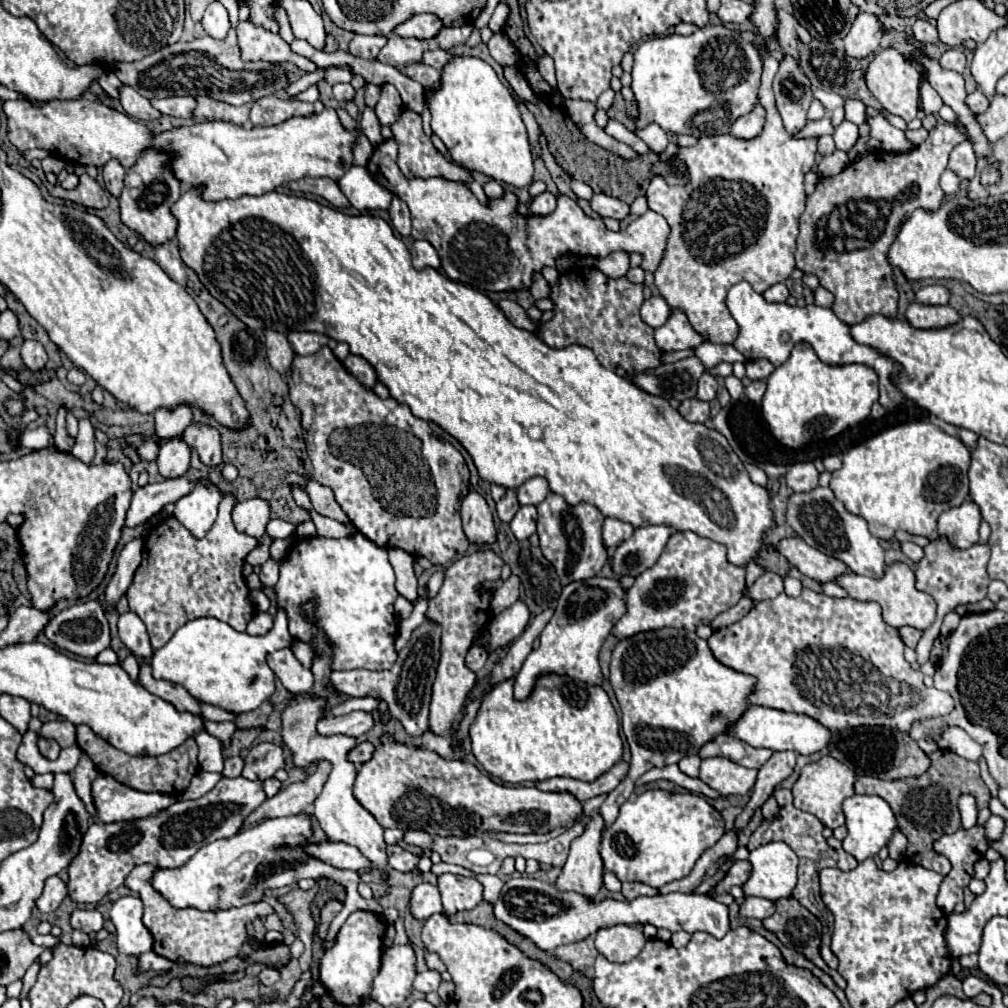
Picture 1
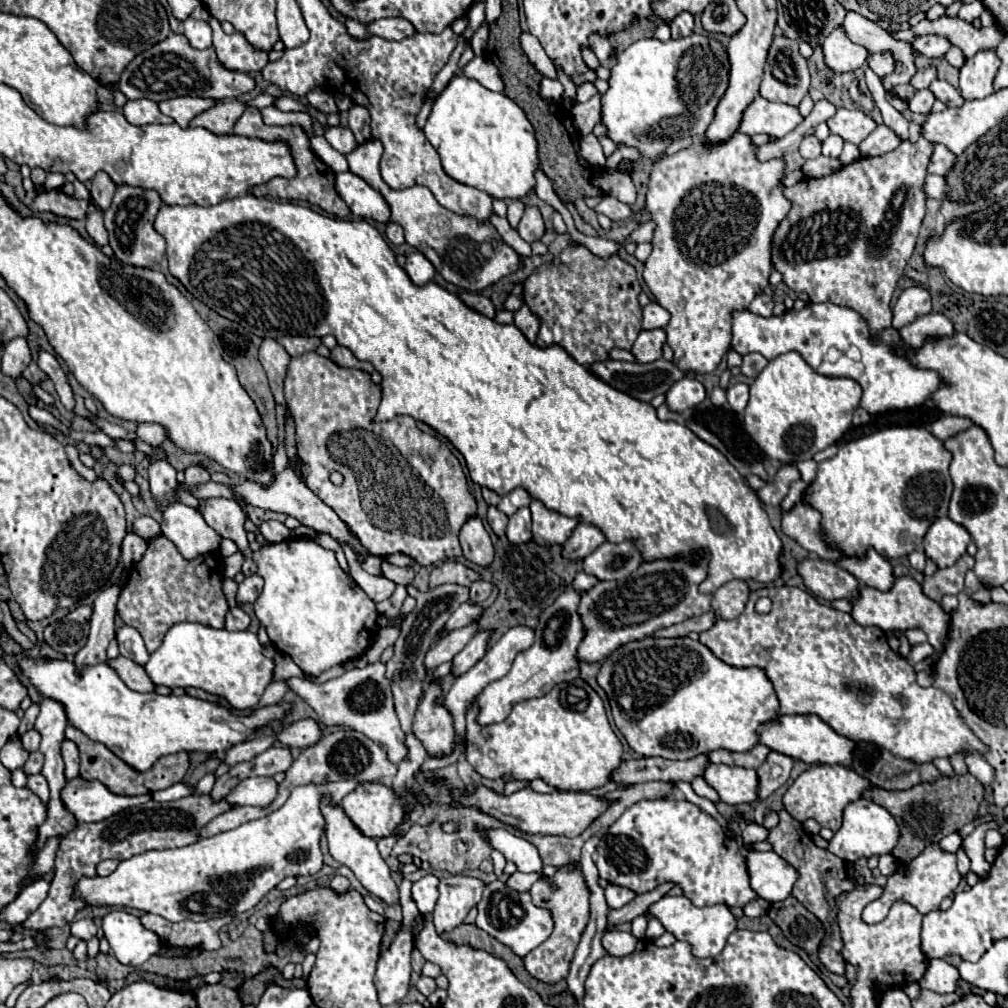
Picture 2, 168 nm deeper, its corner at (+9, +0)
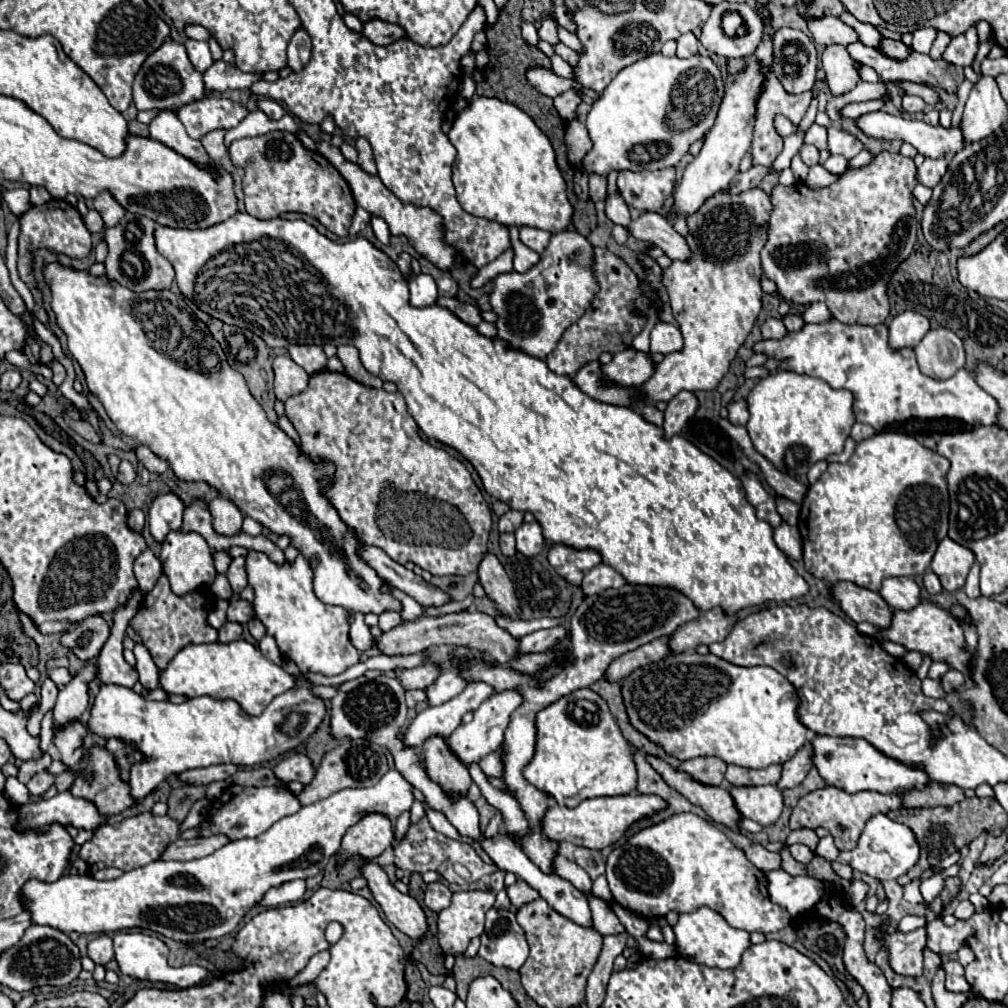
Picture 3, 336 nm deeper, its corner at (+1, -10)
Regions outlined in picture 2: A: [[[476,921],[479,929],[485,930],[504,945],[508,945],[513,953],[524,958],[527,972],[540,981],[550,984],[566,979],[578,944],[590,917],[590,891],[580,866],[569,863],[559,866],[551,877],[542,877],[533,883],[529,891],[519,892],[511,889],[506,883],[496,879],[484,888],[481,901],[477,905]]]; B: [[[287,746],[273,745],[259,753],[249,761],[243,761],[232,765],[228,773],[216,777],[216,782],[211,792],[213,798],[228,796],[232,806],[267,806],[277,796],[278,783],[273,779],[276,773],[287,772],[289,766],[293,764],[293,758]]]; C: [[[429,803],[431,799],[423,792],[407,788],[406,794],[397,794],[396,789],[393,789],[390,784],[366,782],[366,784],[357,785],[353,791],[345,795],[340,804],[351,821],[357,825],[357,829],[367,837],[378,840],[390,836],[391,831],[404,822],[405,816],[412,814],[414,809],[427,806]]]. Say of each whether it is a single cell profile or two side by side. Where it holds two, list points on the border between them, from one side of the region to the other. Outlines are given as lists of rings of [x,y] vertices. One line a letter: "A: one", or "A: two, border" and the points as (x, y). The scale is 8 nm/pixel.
A: two, border (528, 891), (536, 906), (543, 906), (550, 912), (553, 927), (550, 934), (523, 957)
B: two, border (272, 776), (248, 776), (241, 780), (228, 795)
C: one

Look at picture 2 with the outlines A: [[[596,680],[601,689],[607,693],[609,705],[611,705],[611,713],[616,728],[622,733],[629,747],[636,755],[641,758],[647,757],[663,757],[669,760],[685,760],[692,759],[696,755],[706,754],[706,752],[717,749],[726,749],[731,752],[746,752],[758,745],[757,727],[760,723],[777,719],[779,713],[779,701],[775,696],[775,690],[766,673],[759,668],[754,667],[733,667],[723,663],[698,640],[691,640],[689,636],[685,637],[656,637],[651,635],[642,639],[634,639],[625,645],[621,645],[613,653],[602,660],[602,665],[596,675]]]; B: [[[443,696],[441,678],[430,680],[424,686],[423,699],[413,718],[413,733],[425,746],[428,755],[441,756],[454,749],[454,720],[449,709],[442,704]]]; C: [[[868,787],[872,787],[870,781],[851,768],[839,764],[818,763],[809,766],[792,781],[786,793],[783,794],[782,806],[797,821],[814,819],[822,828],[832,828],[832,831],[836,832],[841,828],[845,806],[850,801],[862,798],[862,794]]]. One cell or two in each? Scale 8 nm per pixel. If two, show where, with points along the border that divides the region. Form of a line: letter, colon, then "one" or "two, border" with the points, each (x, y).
A: one
B: one
C: one

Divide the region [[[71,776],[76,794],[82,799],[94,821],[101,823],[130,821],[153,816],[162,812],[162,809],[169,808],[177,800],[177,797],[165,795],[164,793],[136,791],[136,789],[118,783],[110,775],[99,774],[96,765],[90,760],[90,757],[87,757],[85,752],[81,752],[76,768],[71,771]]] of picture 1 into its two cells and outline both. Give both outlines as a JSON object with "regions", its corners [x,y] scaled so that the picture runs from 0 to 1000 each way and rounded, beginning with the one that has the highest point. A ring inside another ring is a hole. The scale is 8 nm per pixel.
{"regions":[[[[80,746],[79,753],[75,758],[75,762],[70,765],[71,776],[75,784],[75,788],[83,799],[85,799],[88,808],[94,812],[93,796],[90,789],[90,777],[93,772],[98,768],[97,763],[93,756],[86,751],[84,746]]],[[[97,768],[91,774],[90,789],[95,805],[93,814],[100,816],[129,814],[140,811],[152,810],[161,806],[161,803],[168,802],[176,794],[176,791],[164,789],[163,787],[135,785],[135,783],[125,781],[125,779],[117,777],[113,771],[104,768]]]]}

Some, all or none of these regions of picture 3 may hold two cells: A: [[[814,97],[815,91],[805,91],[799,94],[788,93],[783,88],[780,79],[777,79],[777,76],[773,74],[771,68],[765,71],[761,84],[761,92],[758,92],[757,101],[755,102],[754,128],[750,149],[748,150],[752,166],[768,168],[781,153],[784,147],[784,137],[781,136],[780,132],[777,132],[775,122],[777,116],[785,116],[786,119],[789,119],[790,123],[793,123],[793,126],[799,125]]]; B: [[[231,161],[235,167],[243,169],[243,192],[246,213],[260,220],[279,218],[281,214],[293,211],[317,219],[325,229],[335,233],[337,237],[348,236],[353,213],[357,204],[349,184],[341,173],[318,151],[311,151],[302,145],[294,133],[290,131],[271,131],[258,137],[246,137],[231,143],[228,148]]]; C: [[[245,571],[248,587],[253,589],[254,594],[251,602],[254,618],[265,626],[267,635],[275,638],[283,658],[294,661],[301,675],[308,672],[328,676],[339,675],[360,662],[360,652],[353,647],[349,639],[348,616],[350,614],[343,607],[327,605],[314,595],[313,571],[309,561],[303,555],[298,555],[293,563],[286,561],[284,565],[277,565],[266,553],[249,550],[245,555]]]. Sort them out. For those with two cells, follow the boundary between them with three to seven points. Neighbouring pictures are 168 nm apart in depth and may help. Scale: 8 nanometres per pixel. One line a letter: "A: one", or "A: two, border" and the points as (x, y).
A: one
B: one
C: one

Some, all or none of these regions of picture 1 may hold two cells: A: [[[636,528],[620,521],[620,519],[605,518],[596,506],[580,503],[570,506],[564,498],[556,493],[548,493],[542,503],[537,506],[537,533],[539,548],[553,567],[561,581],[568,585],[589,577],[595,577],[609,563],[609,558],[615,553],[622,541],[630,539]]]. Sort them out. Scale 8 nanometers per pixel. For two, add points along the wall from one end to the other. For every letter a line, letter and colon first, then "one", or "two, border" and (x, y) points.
A: two, border (605, 518), (601, 525), (601, 541), (609, 557)

